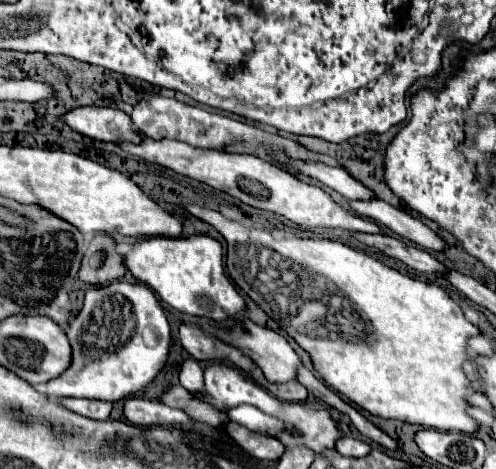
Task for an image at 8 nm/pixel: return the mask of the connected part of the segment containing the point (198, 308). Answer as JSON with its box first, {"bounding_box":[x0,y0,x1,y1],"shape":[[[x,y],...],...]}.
{"bounding_box":[124,235,246,323],"shape":[[[208,235],[192,237],[152,237],[134,247],[132,253],[124,259],[128,271],[150,285],[162,301],[170,307],[198,317],[208,317],[218,323],[234,321],[240,313],[246,311],[246,301],[238,293],[236,285],[224,271],[222,263],[222,245]]]}

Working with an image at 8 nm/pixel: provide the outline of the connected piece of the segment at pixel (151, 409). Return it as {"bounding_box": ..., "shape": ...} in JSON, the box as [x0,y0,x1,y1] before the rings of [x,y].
{"bounding_box":[124,397,196,427],"shape":[[[128,397],[124,401],[124,417],[128,423],[138,425],[138,427],[150,427],[150,425],[182,425],[188,427],[196,423],[190,419],[186,411],[171,409],[170,407],[150,401],[141,397]]]}

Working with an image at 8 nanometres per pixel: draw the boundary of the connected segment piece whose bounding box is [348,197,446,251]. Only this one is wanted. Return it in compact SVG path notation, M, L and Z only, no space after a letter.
M378 197L368 199L368 201L352 199L352 201L348 201L348 205L356 215L368 217L368 219L380 223L386 229L390 229L392 233L396 233L398 237L404 237L404 239L408 239L424 249L442 251L446 247L446 243L434 231L430 231L420 219L412 217L410 213L406 213L402 209L388 205L386 201L382 201Z

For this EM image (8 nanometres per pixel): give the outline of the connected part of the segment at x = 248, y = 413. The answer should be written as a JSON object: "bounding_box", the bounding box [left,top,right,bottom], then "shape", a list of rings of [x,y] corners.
{"bounding_box":[227,404,284,437],"shape":[[[244,404],[233,408],[227,415],[230,421],[243,425],[254,433],[262,433],[270,437],[276,437],[276,431],[284,427],[282,423],[278,423],[278,419],[272,419],[270,415],[262,413],[260,409],[251,405]]]}

